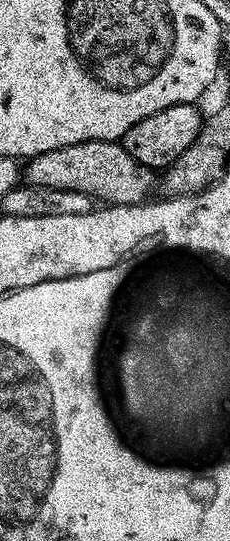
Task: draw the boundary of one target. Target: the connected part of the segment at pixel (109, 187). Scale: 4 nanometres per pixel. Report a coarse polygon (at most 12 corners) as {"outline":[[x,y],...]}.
{"outline":[[118,141],[40,153],[24,179],[99,204],[145,203],[155,168]]}

